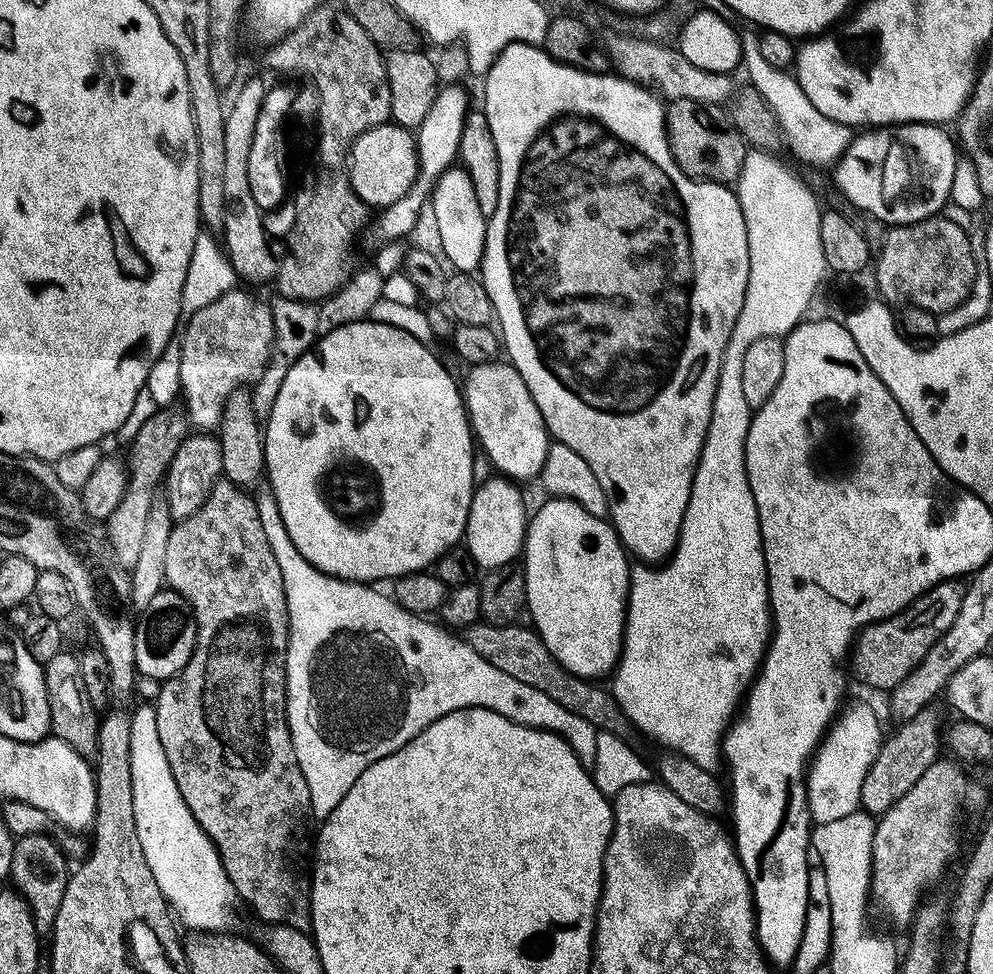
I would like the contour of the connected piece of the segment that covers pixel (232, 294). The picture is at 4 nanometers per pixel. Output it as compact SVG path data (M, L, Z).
M235 288L198 310L182 331L182 408L193 429L211 433L219 427L224 408L239 387L256 383L268 366L274 343L272 309L242 288Z

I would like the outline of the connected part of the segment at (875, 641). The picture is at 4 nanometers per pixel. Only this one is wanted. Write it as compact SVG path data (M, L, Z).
M959 579L944 580L923 592L911 606L898 614L860 629L850 649L853 674L868 688L897 688L918 662L926 658L930 646L950 630L954 618L958 618L958 610L962 610L964 590L965 585Z

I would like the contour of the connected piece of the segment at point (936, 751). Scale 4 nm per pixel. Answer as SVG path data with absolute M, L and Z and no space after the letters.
M929 706L918 710L914 718L903 721L900 729L892 737L885 739L880 746L880 752L876 755L876 761L870 766L866 774L866 782L862 782L862 794L860 795L860 808L865 812L871 812L873 817L883 816L926 770L941 755L942 752L942 725L940 726L940 712L936 706Z

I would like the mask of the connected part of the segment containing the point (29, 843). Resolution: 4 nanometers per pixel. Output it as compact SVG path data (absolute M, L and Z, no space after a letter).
M30 833L28 836L15 837L12 848L12 880L20 897L30 906L36 931L48 934L52 931L58 906L62 906L62 894L68 885L69 857L59 843L51 840L51 835Z

